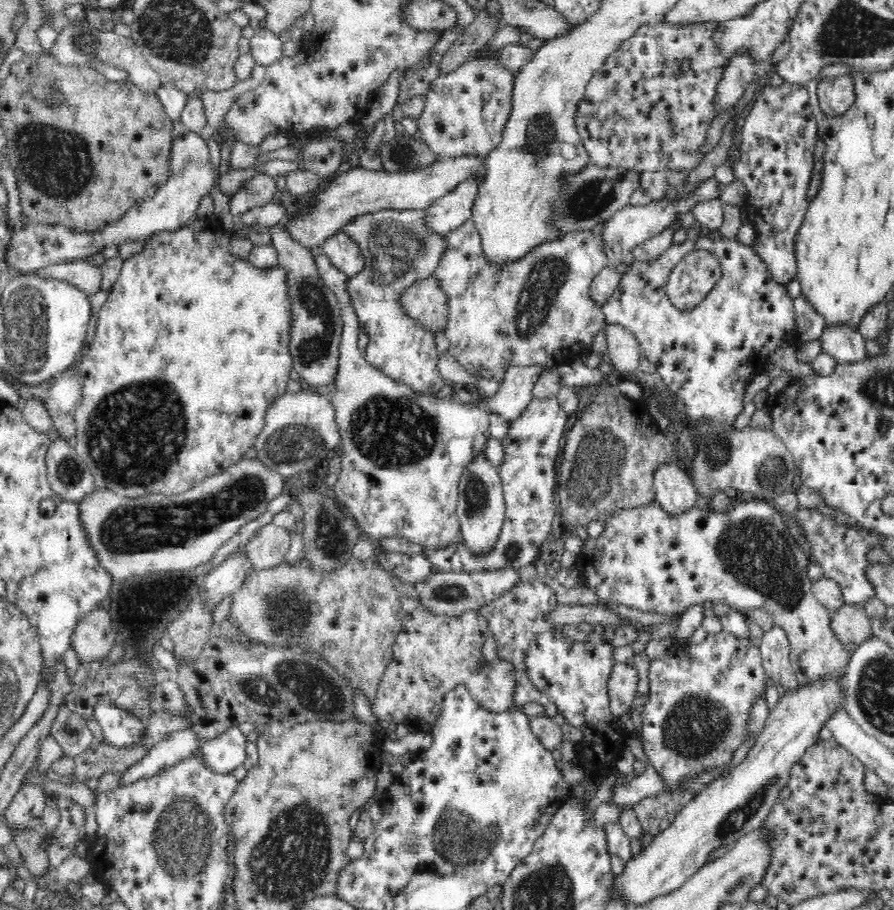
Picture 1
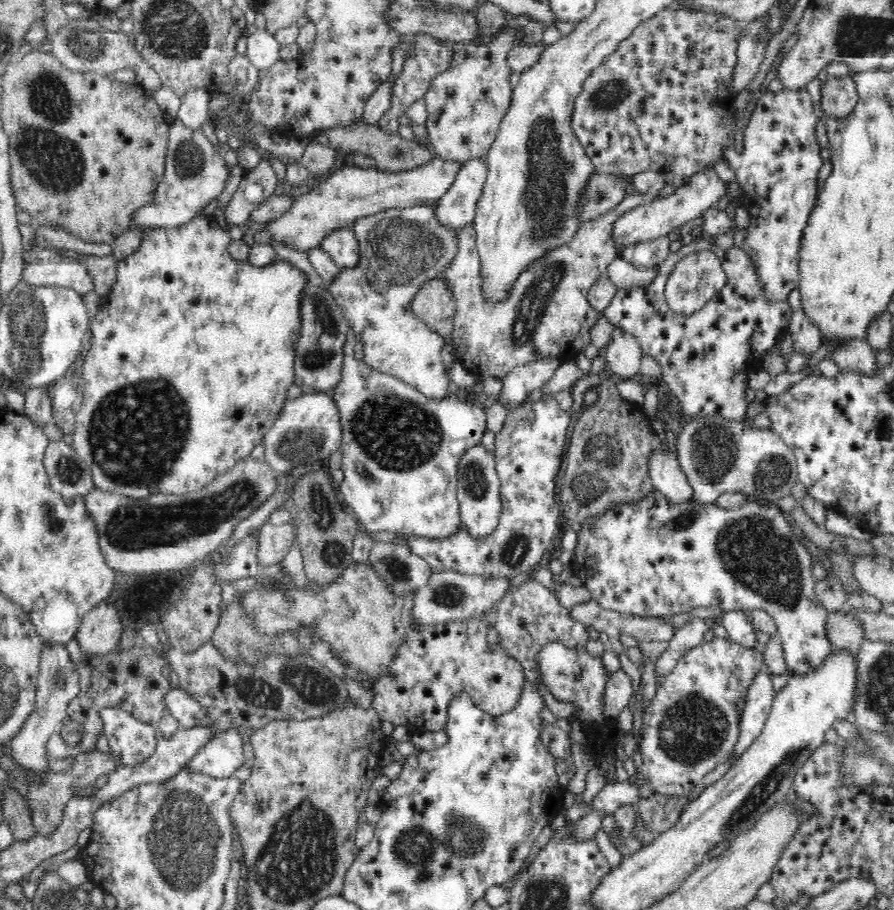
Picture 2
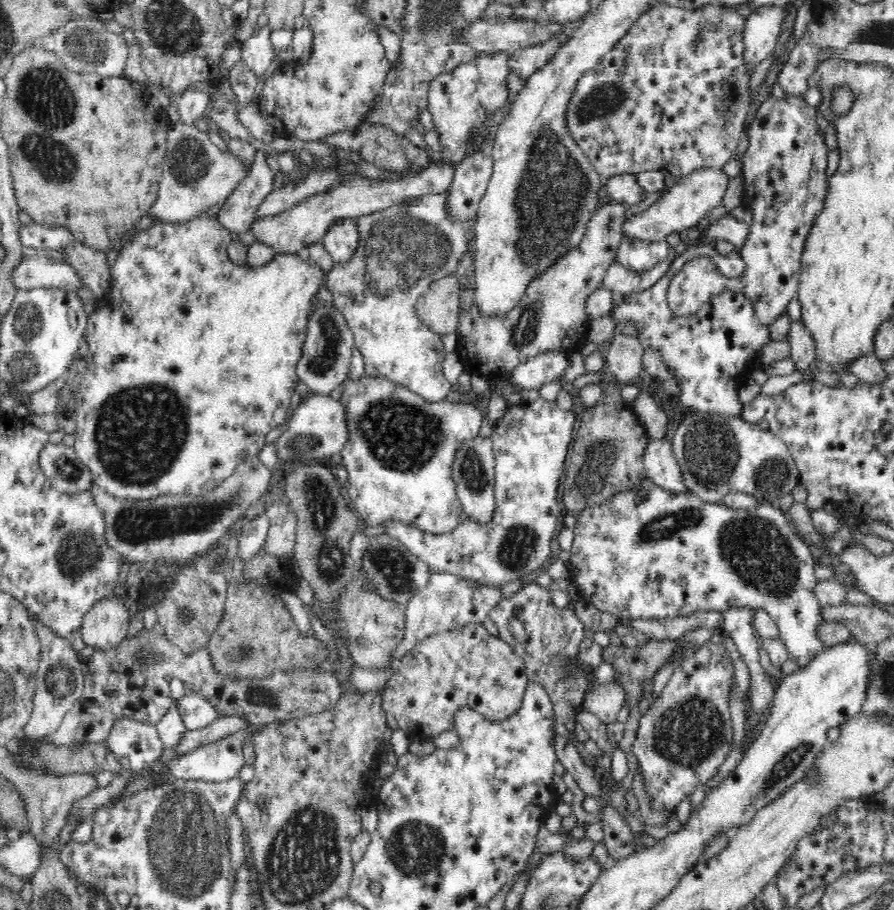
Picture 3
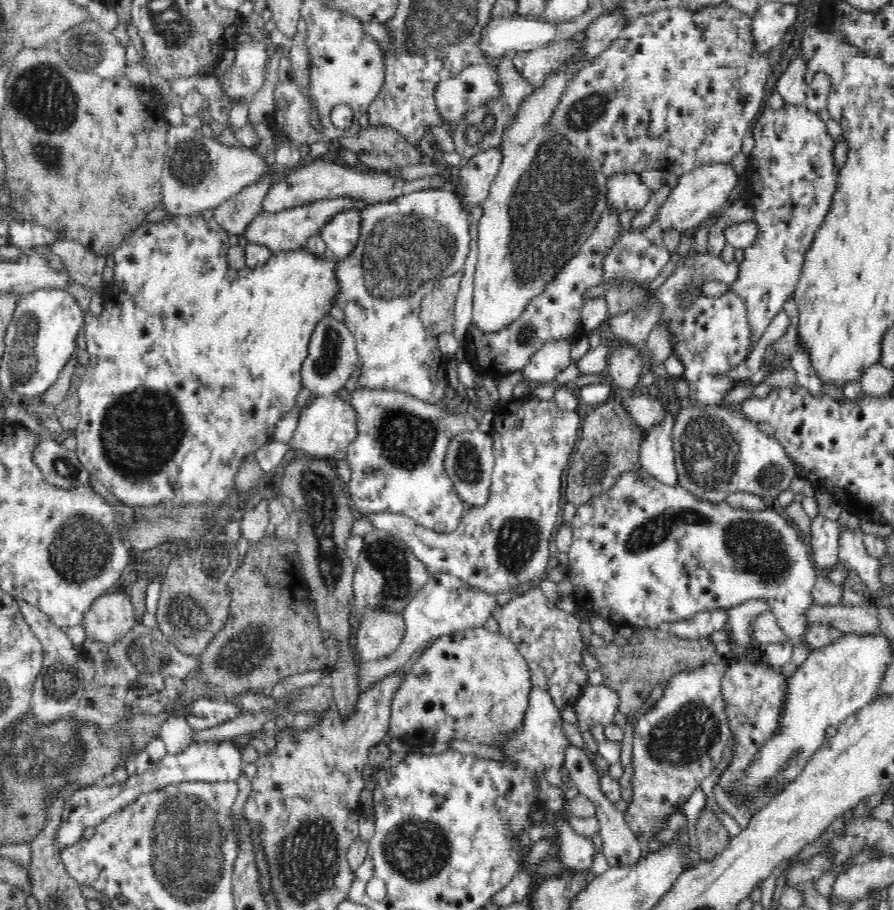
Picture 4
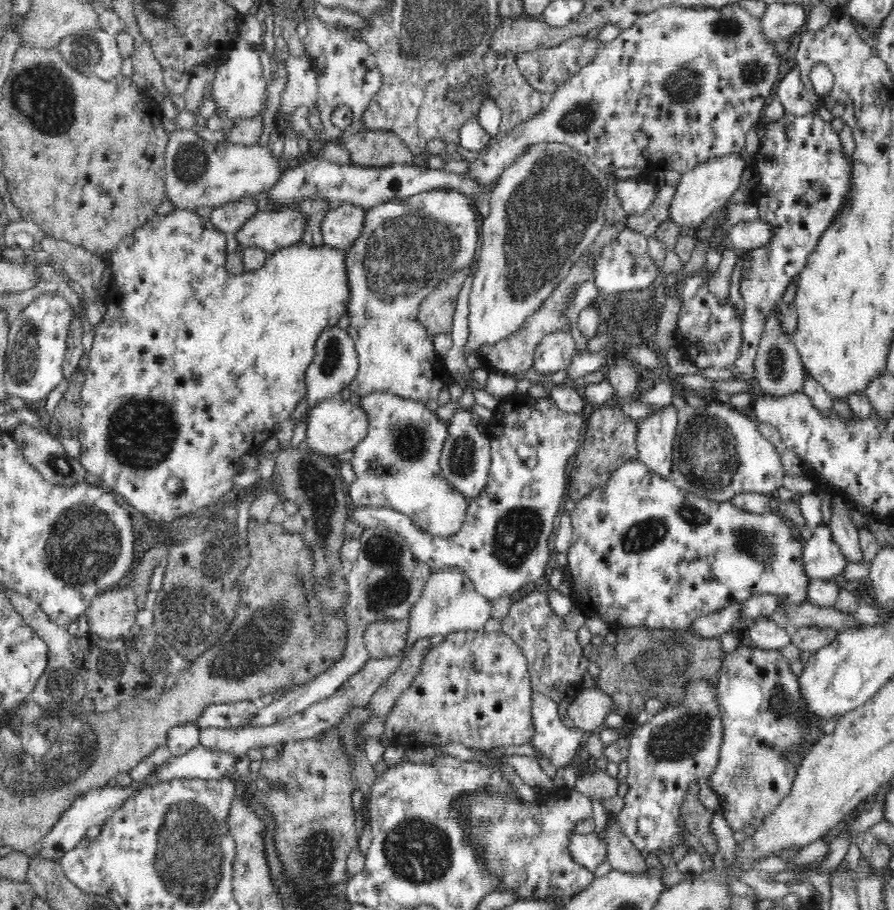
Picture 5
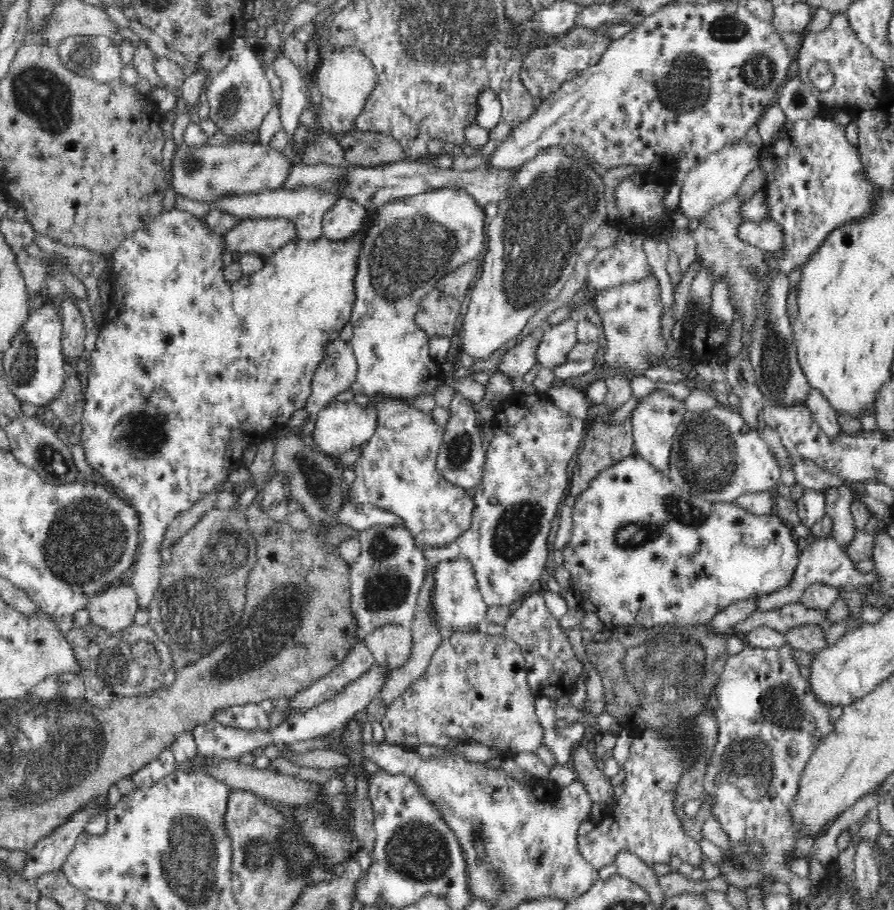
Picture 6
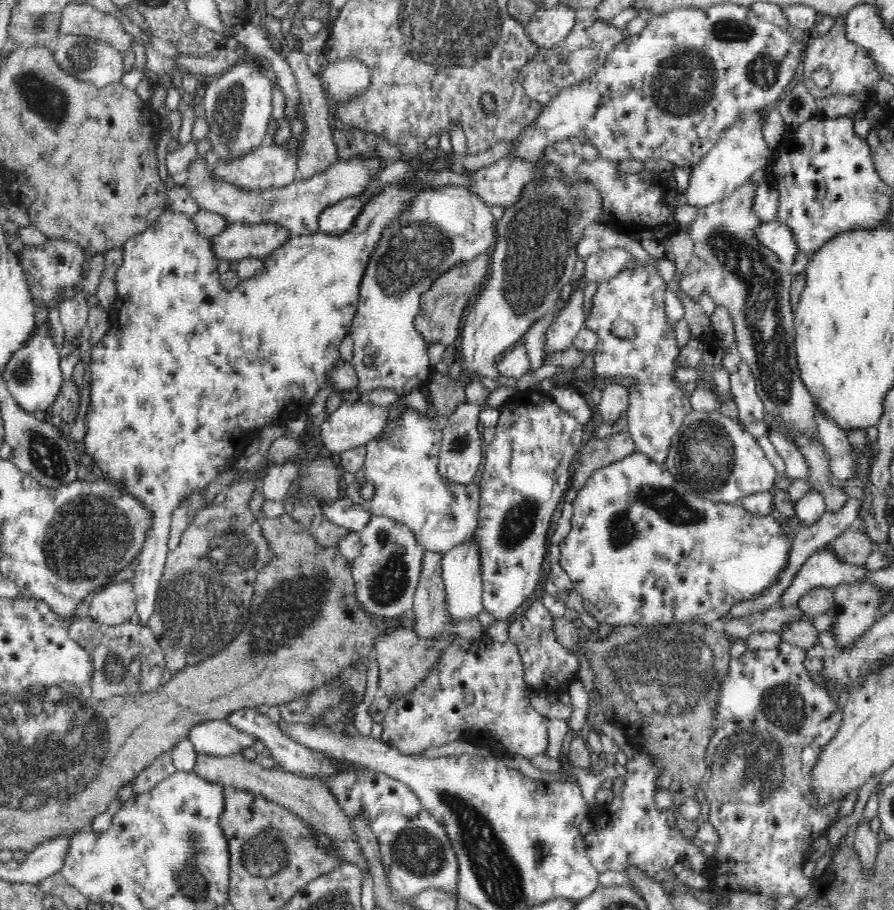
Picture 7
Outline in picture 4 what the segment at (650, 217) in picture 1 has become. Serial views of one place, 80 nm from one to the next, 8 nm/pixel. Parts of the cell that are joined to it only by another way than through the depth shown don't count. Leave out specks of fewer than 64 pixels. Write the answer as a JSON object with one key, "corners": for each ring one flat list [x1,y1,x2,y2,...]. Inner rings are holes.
{"corners":[[730,162,700,166,683,174,677,185,669,190,668,198,655,210,651,221,644,225,639,233,650,242,662,245,664,232,698,227,714,210,724,205,738,178]]}

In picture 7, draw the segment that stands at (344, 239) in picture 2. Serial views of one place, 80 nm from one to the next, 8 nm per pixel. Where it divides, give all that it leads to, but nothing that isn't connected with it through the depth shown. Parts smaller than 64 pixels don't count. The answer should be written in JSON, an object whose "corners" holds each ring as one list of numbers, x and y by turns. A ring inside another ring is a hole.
{"corners":[[352,195,328,206,319,216,319,232,330,236,342,236,356,224,356,218,362,214,364,200]]}

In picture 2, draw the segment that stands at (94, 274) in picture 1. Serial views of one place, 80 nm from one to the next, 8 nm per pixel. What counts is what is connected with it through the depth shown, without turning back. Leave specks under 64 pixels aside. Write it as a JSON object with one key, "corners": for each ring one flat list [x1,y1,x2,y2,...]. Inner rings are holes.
{"corners":[[74,258,28,263,22,272,22,279,32,285,72,287,81,295,94,290,94,279,90,276,90,271,85,264]]}

